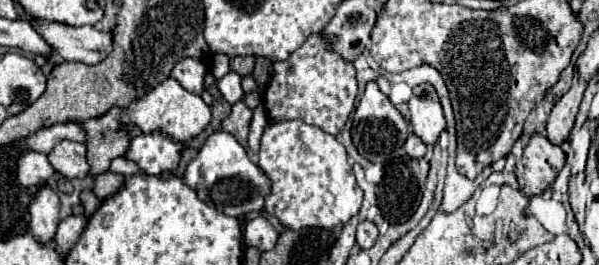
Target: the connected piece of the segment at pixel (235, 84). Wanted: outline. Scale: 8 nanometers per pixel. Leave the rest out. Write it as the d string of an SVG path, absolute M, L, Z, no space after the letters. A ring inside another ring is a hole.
M229 71L221 81L217 81L217 87L225 99L227 99L227 93L243 93L241 75L235 71Z

